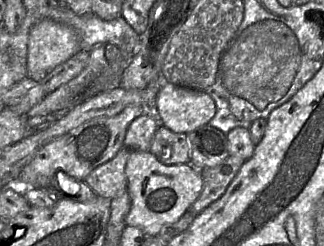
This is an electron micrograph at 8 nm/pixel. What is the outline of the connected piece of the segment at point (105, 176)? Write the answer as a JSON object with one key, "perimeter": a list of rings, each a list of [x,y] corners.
{"perimeter":[[[123,147],[111,160],[95,168],[85,179],[98,197],[112,200],[127,191],[125,167],[130,150]]]}

